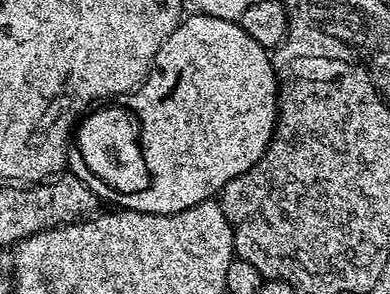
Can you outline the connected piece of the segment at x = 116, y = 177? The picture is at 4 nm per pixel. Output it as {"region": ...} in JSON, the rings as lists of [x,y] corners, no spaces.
{"region":[[[119,103],[106,105],[108,105],[106,109],[101,109],[98,113],[90,112],[82,116],[71,138],[71,144],[79,147],[85,159],[81,163],[93,179],[93,186],[91,186],[95,187],[93,194],[102,202],[108,203],[111,200],[111,183],[113,183],[115,195],[117,195],[117,187],[121,189],[120,208],[133,209],[139,203],[145,203],[145,175],[137,177],[137,171],[141,171],[141,159],[135,143],[131,143],[133,139],[131,131],[127,131],[127,125],[131,121],[125,117],[125,113],[119,111]]]}

